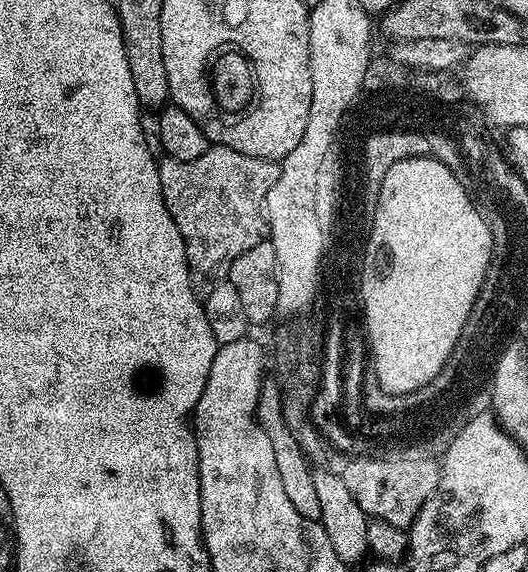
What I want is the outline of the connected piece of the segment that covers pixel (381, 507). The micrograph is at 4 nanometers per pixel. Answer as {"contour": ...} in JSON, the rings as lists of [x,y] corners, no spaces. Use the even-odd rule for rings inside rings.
{"contour":[[[366,457],[351,459],[341,468],[345,485],[353,493],[353,501],[371,519],[384,519],[389,525],[407,529],[415,522],[419,503],[435,485],[436,467],[432,463],[372,463]]]}

